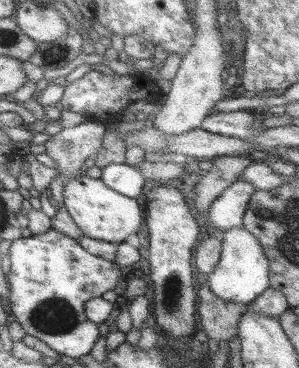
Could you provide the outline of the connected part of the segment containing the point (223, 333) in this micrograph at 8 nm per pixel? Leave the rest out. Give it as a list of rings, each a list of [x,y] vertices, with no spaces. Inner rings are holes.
[[[206,283],[199,288],[198,302],[197,314],[201,316],[203,332],[208,340],[215,340],[215,346],[227,344],[233,336],[238,336],[237,326],[245,314],[246,304],[223,302],[209,290]]]

